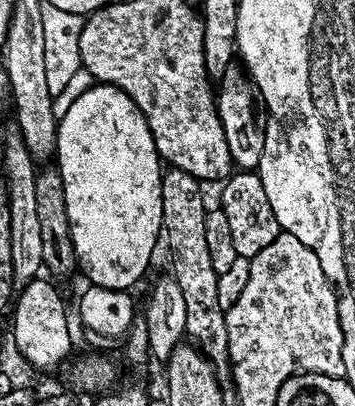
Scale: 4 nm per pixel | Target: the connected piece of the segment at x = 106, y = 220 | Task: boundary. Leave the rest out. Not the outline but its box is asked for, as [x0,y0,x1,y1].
[56,82,163,291]

